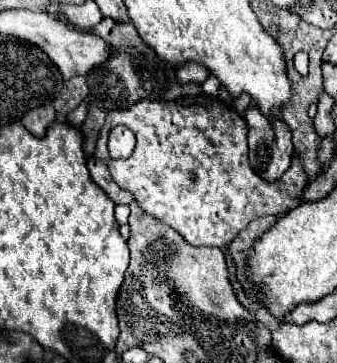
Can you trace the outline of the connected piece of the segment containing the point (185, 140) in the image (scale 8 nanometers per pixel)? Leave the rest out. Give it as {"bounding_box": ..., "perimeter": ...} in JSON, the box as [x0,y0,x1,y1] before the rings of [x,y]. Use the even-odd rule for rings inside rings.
{"bounding_box":[96,94,308,248],"perimeter":[[[208,94],[200,96],[184,96],[172,102],[158,102],[158,100],[140,100],[128,110],[112,110],[106,116],[106,122],[100,130],[98,146],[96,146],[96,158],[104,160],[108,164],[108,170],[114,178],[114,182],[132,192],[140,208],[158,218],[160,222],[174,228],[188,244],[192,246],[216,246],[224,248],[228,246],[234,236],[244,230],[254,218],[266,216],[266,214],[282,214],[292,208],[296,208],[302,200],[302,190],[308,184],[306,172],[302,170],[300,156],[292,156],[290,168],[282,174],[276,182],[262,180],[254,168],[248,162],[248,124],[244,116],[234,112],[228,104],[220,102],[218,98],[212,98]],[[114,126],[126,126],[136,136],[136,148],[134,152],[124,160],[110,160],[108,156],[108,134]]]}

